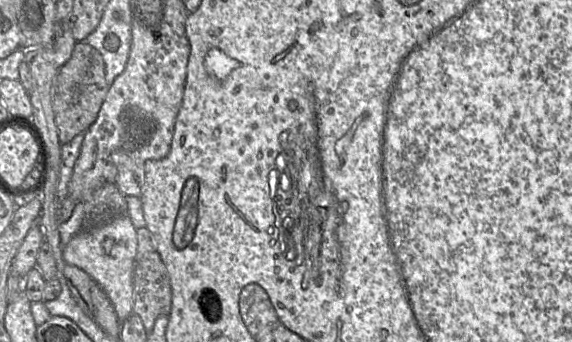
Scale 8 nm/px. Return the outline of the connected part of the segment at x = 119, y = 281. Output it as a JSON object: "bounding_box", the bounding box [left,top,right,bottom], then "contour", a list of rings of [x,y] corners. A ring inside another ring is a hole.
{"bounding_box":[63,215,137,322],"contour":[[[128,215],[113,218],[101,227],[83,226],[63,248],[63,260],[85,271],[105,292],[120,322],[132,315],[133,272],[137,233]]]}

